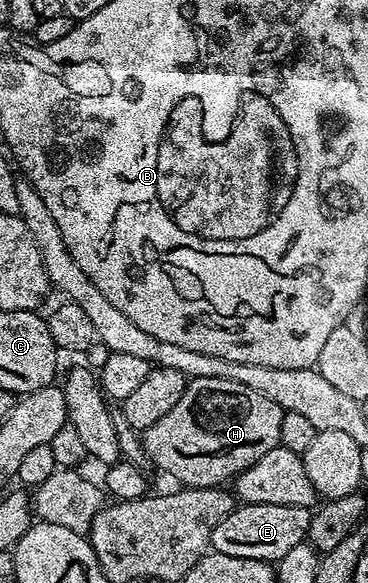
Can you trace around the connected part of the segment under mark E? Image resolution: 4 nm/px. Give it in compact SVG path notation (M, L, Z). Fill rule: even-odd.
M296 502L241 504L234 507L233 512L219 522L219 526L215 526L211 548L214 552L232 556L276 562L283 558L283 554L287 554L287 550L299 546L308 537L310 527L308 510L300 508Z

